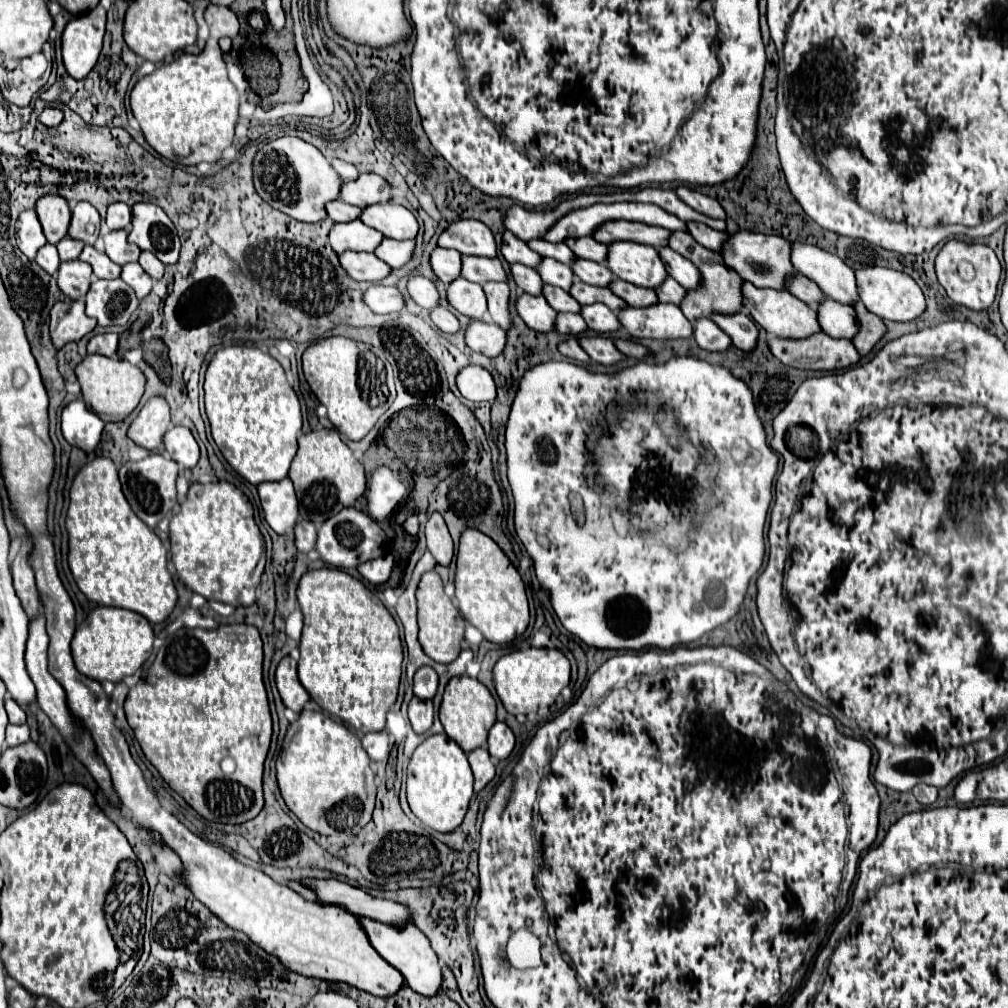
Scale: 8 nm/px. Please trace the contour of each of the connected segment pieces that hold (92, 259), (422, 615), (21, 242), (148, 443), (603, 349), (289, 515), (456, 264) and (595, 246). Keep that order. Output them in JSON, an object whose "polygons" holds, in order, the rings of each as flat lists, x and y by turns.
{"polygons":[[[85,245,81,257,81,261,87,261,93,269,93,275,91,276,91,281,93,279,118,279,121,278,121,265,113,263,105,253,97,251,95,247,89,247]],[[427,571,421,575,419,587,417,587,417,607,419,607,419,641,425,653,437,663,451,663,453,659,457,659,461,651,465,623,461,621,457,607,445,595,441,577,435,571]],[[35,209,23,211,19,215,19,229,17,229,17,247,29,257,35,259,35,253,47,243,39,217,35,213]],[[151,397,131,423,127,437,149,451,155,451,161,447,163,433,171,427,169,417,169,403,163,397]],[[579,337,577,341,579,341,581,349,591,357,591,361,611,365,611,363,617,363,617,361,625,359,615,349,615,345,613,345,613,341,609,337]],[[289,479,257,485,265,521,277,535,285,535,297,521,297,497]],[[433,249,431,253,431,269,443,283,451,283,459,277,461,271,461,255,453,249]],[[569,237,569,239,565,239,565,245,581,259,605,263,607,245,601,245,601,243,593,241,593,237]]]}

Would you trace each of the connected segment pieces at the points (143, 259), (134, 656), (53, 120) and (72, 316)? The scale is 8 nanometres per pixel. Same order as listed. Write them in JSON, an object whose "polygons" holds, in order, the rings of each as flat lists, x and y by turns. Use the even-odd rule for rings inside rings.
{"polygons":[[[143,251,141,257,139,257,139,265,153,277,153,279,161,279,163,277,163,271,165,271,165,265,149,251]],[[95,607,85,621,77,627,71,641,71,651,79,673,95,681,119,683,123,677,133,675,153,651,153,629,151,623,125,609,117,607]],[[47,107,47,109,43,109,43,113,39,115,39,123,47,125,47,127,57,127,61,121,63,121,63,111,61,111,61,109,51,109,51,107]],[[59,301,49,311,49,335,55,349,71,341,79,341,83,335,95,329,97,321,85,315,83,301]]]}

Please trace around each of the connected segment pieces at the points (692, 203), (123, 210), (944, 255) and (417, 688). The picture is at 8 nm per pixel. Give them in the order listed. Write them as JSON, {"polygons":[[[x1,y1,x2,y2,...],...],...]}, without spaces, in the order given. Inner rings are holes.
{"polygons":[[[675,187,675,193,681,201,685,201,689,207,693,207,695,211,703,213,703,215,709,215,713,219,725,219,725,211,721,209,721,205,717,201,713,201,711,197,699,193,699,191,693,191,689,187]],[[125,203,109,205,105,221,109,229,127,229,131,225,131,207]],[[951,239,941,247,941,251,935,259,935,271,937,271,939,283,945,287,947,295,957,305,965,305,969,309,987,309,995,299,997,283,1001,277,999,259,989,245,965,243,965,241,957,241,957,239]],[[419,667,413,677,413,691,421,699,433,699,437,691,437,673,431,667]]]}

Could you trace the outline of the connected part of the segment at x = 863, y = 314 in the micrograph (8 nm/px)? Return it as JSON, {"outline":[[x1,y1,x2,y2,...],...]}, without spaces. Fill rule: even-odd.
{"outline":[[853,303,853,309,857,313,857,321,859,321,861,331,851,339,851,343,855,345,859,355,867,355,873,349,873,345,885,335,885,325,877,315,869,313,865,309,865,305]]}

